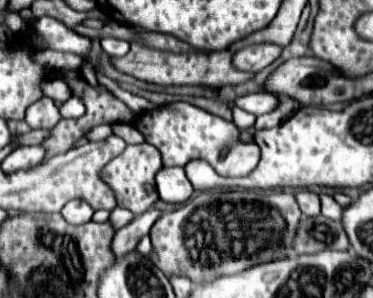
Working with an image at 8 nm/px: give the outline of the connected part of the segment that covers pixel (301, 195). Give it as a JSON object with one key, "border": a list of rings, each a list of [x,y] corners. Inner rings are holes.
{"border":[[[297,190],[295,192],[295,200],[301,206],[301,212],[305,216],[317,216],[321,212],[319,210],[321,208],[319,206],[319,196],[315,192],[311,192],[311,190]]]}

